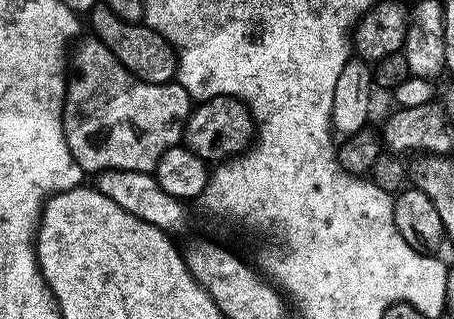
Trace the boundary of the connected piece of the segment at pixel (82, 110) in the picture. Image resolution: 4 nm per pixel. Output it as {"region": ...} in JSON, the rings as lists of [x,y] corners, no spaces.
{"region":[[[94,36],[87,37],[81,37],[75,43],[77,46],[72,54],[72,67],[70,64],[66,70],[64,135],[72,153],[72,161],[78,163],[84,172],[133,170],[152,174],[162,152],[181,145],[184,126],[194,109],[194,100],[188,95],[186,88],[180,86],[179,81],[150,84],[138,80],[130,71],[122,68],[122,64],[118,64],[114,52],[110,52],[106,44],[102,44]]]}

